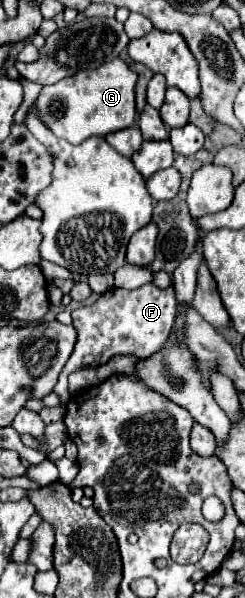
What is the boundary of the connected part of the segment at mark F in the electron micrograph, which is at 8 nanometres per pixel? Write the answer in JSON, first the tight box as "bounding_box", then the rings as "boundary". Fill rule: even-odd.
{"bounding_box":[53,285,177,407],"boundary":[[[143,285],[133,291],[111,289],[103,293],[93,305],[77,307],[71,313],[73,327],[77,329],[77,343],[53,389],[53,392],[61,397],[59,406],[65,407],[71,398],[67,382],[71,371],[105,365],[115,355],[133,355],[145,359],[157,353],[157,349],[161,349],[161,345],[165,345],[165,341],[169,339],[169,331],[175,321],[175,311],[177,301],[173,287],[159,289],[155,285]]]}

